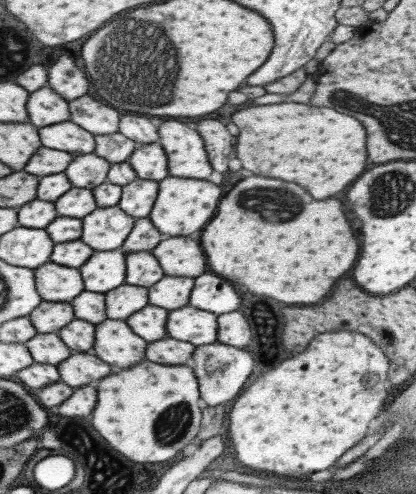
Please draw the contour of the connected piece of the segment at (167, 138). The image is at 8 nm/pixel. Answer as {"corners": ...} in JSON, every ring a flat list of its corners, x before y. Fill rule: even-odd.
{"corners":[[164,122,160,126,160,144,168,154,169,176,204,180,212,174,202,138,186,124]]}

